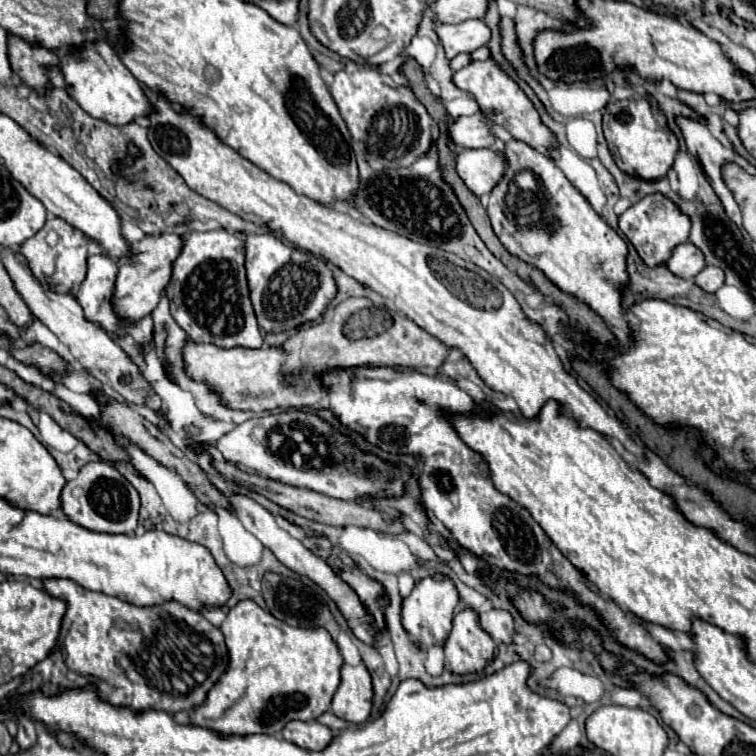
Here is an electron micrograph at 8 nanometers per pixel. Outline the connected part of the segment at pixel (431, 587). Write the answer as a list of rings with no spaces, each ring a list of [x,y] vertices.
[[[430,575],[416,581],[414,589],[410,591],[408,597],[404,597],[404,603],[402,603],[402,625],[418,641],[420,649],[428,649],[436,643],[444,643],[452,627],[452,617],[454,617],[458,599],[460,597],[458,597],[456,585],[448,577]]]

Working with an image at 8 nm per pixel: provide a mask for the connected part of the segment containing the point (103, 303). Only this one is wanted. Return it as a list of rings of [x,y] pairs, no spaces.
[[[90,255],[88,257],[88,275],[80,285],[76,299],[82,305],[84,317],[90,323],[100,325],[104,331],[110,331],[114,337],[122,337],[126,333],[124,325],[132,327],[138,323],[124,321],[112,305],[116,275],[118,275],[118,267],[110,257]]]

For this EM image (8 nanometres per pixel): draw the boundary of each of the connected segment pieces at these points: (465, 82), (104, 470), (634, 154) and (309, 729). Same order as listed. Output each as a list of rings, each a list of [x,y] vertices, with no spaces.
[[[490,59],[488,61],[472,61],[466,67],[462,67],[460,71],[456,71],[452,81],[458,89],[472,93],[478,107],[486,115],[486,119],[492,121],[494,125],[504,127],[512,137],[528,143],[534,149],[548,149],[554,143],[552,131],[540,123],[538,111],[534,109],[532,101],[522,93],[522,89],[512,79],[506,77],[506,73],[494,61],[490,61]]]
[[[106,461],[86,463],[78,477],[68,481],[62,489],[62,511],[78,525],[100,531],[100,533],[124,533],[132,535],[138,525],[138,511],[140,511],[140,497],[132,483],[112,465]]]
[[[616,87],[612,101],[622,101],[626,107],[610,117],[608,111],[604,113],[604,137],[608,141],[608,149],[614,157],[614,163],[622,169],[622,165],[630,171],[634,171],[640,179],[656,181],[664,179],[674,165],[676,153],[678,153],[678,139],[666,125],[666,117],[658,111],[658,107],[650,99],[638,99],[634,101],[634,89],[632,87]]]
[[[288,721],[282,729],[282,737],[310,751],[322,751],[332,739],[332,731],[318,721]]]

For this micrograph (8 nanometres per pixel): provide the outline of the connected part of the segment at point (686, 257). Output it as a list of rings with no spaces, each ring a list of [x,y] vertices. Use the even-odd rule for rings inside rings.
[[[680,243],[674,247],[670,259],[664,263],[668,271],[682,279],[692,279],[704,267],[704,255],[692,243]]]

